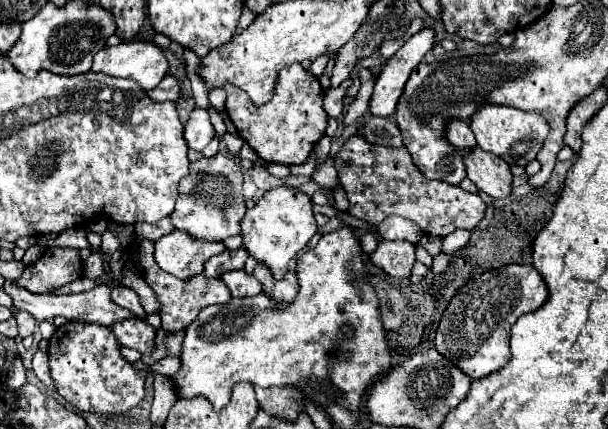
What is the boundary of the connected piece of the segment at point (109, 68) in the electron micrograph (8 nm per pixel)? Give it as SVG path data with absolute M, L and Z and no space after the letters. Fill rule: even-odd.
M122 42L118 46L104 46L94 56L92 72L132 78L142 90L152 90L166 76L168 60L150 42Z

